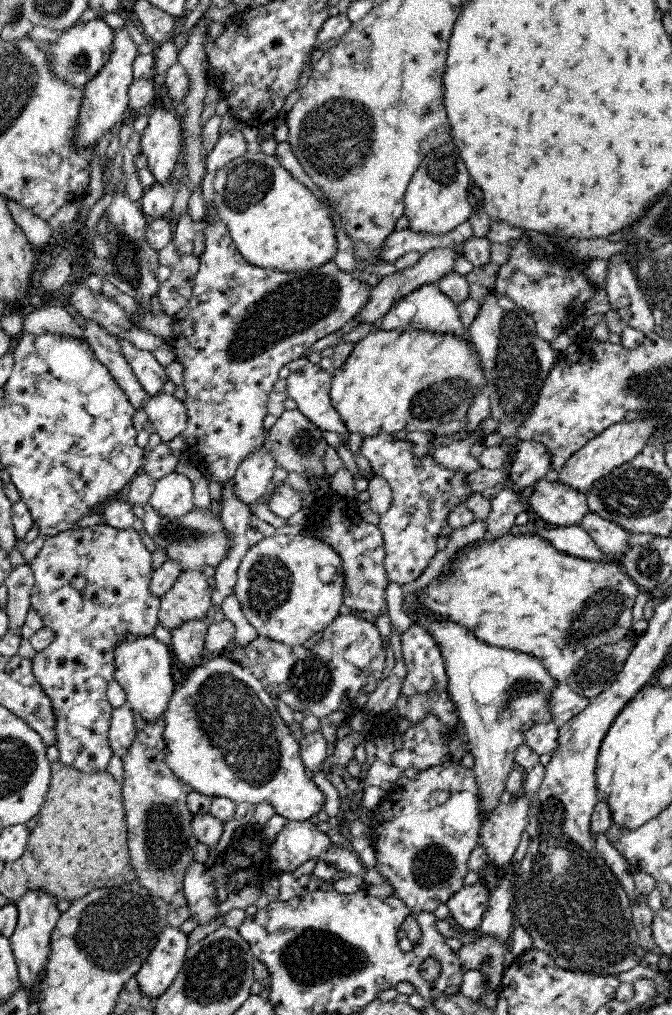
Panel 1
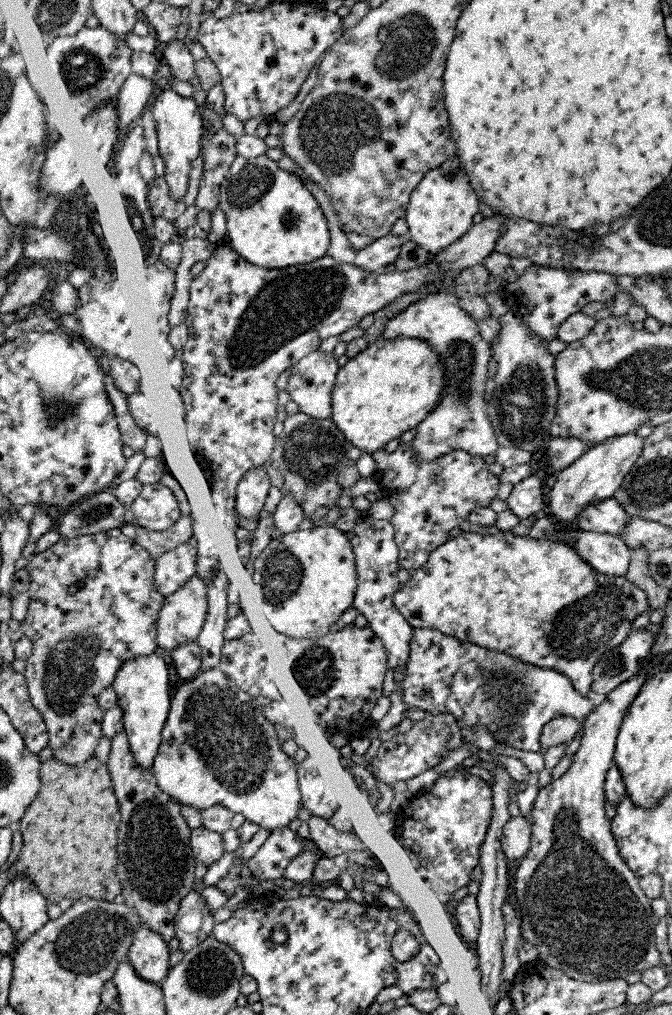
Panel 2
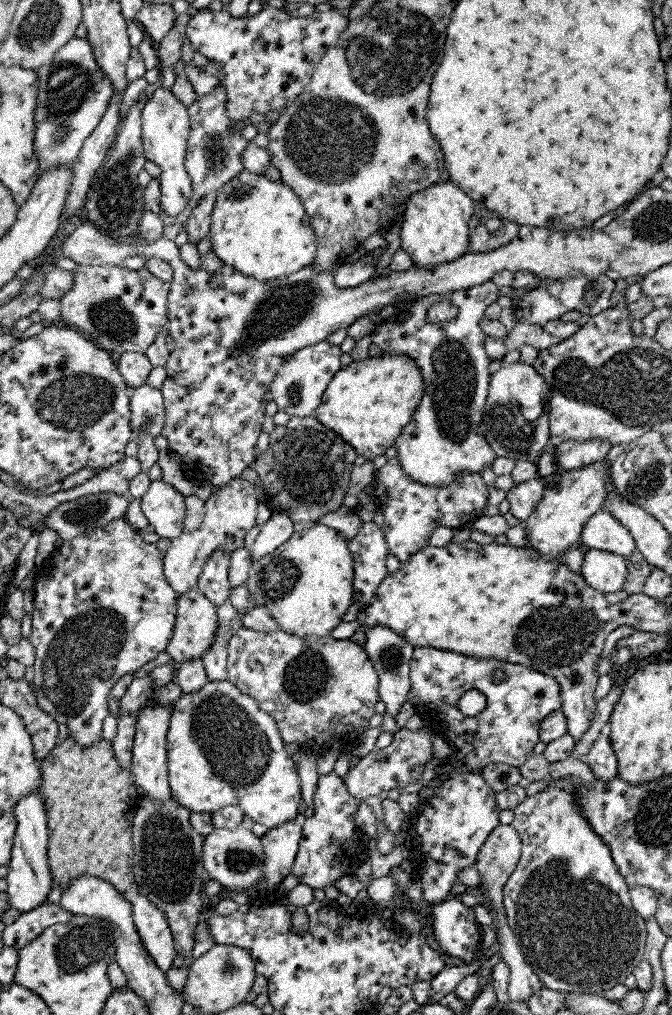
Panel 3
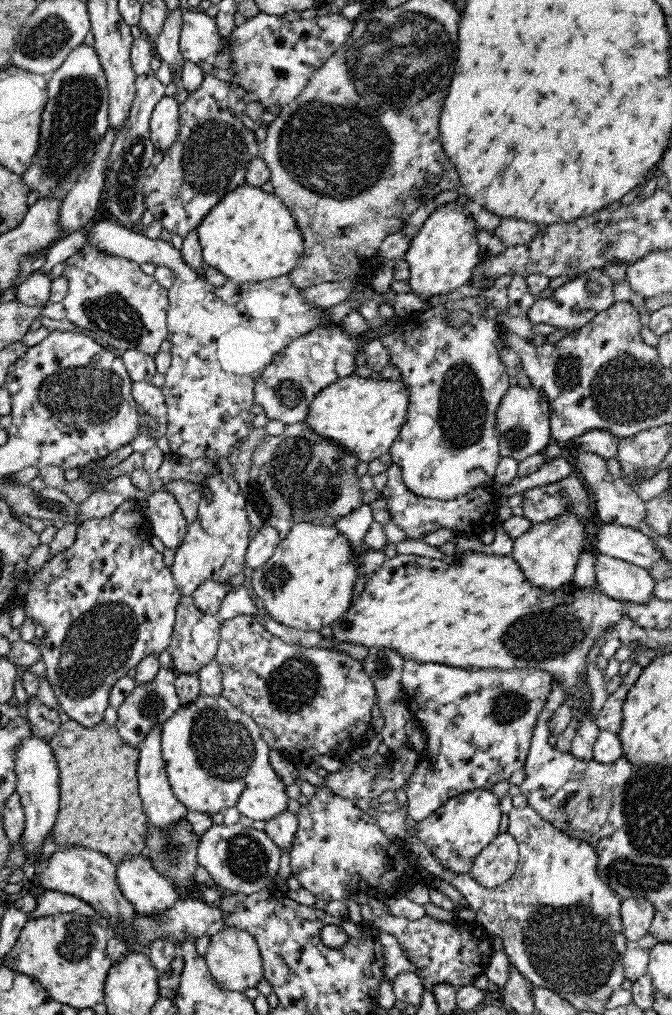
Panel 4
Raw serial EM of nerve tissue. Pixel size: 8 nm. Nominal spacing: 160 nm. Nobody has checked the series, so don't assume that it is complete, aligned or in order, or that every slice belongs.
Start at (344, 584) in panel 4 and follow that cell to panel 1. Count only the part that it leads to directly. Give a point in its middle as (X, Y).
(291, 586)

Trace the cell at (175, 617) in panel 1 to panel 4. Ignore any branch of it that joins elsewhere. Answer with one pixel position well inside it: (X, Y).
(197, 638)

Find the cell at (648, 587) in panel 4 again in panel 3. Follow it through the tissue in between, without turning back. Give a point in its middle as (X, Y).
(604, 571)

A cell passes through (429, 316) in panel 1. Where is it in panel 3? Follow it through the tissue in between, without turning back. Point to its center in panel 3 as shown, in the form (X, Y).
(446, 436)

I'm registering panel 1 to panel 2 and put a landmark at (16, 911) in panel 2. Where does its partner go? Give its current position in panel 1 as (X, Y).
(29, 905)

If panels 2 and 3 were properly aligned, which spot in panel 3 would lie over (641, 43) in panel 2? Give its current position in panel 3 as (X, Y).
(635, 46)

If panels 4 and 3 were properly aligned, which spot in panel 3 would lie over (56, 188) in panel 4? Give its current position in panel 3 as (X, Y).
(42, 190)

